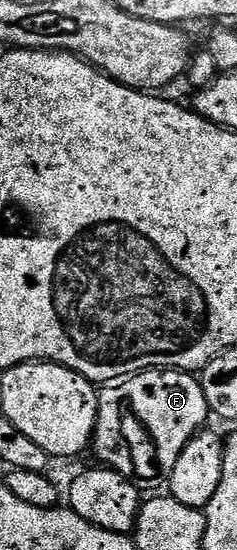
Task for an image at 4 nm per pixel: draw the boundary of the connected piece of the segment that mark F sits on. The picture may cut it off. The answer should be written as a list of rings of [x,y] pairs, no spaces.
[[[155,368],[149,372],[131,374],[121,382],[99,391],[98,421],[94,427],[92,452],[102,459],[99,461],[103,465],[116,472],[132,474],[139,489],[146,490],[151,484],[154,490],[158,490],[161,484],[163,487],[169,481],[184,446],[188,446],[188,442],[207,427],[206,419],[211,419],[211,416],[202,381],[197,375],[180,372],[177,368]]]

